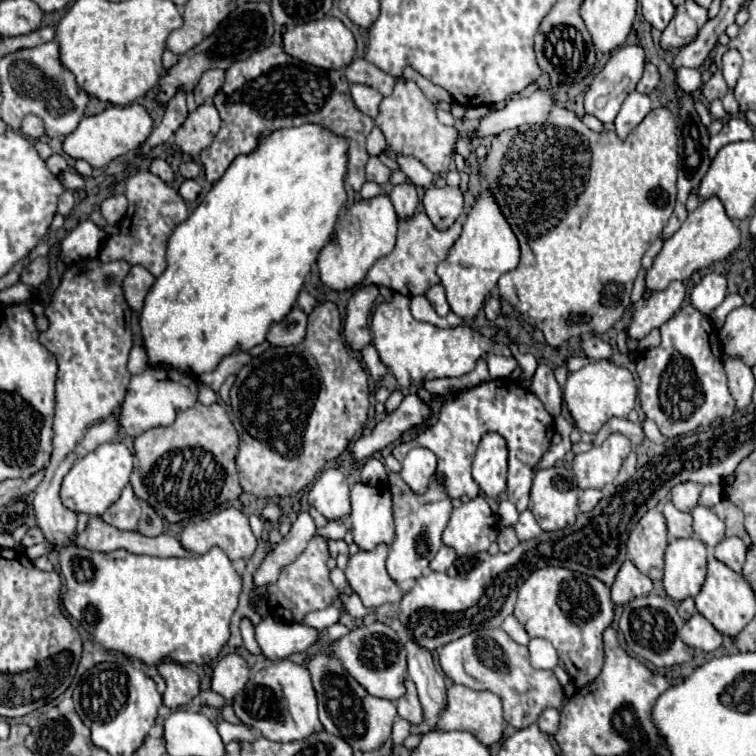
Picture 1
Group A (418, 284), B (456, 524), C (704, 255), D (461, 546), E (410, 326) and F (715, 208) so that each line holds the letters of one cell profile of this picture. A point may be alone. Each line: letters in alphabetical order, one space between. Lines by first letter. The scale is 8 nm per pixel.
A
B D
C F
E

